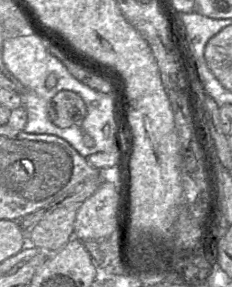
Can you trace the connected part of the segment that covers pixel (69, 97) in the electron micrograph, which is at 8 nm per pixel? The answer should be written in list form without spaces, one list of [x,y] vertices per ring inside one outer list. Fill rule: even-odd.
[[[62,90],[48,103],[50,120],[59,128],[78,125],[86,116],[86,105],[73,91]]]

